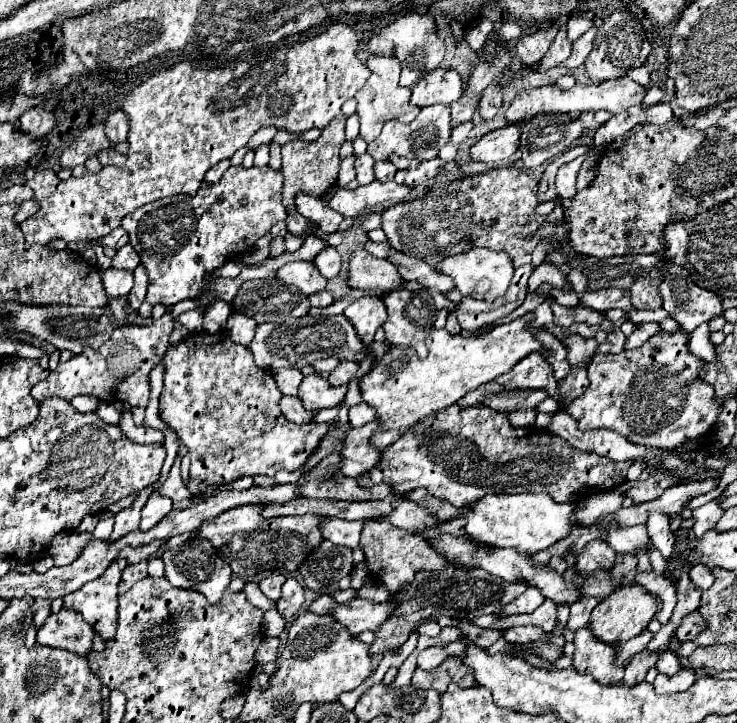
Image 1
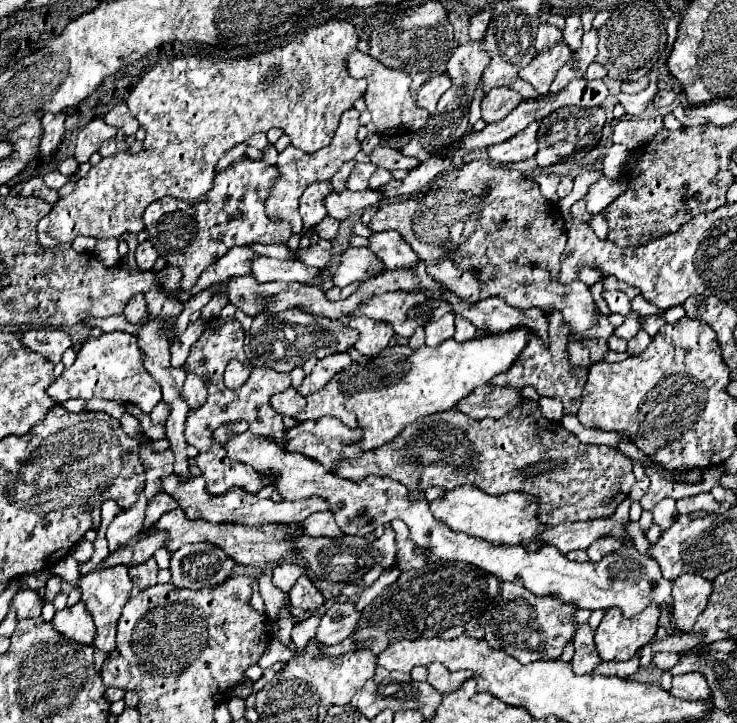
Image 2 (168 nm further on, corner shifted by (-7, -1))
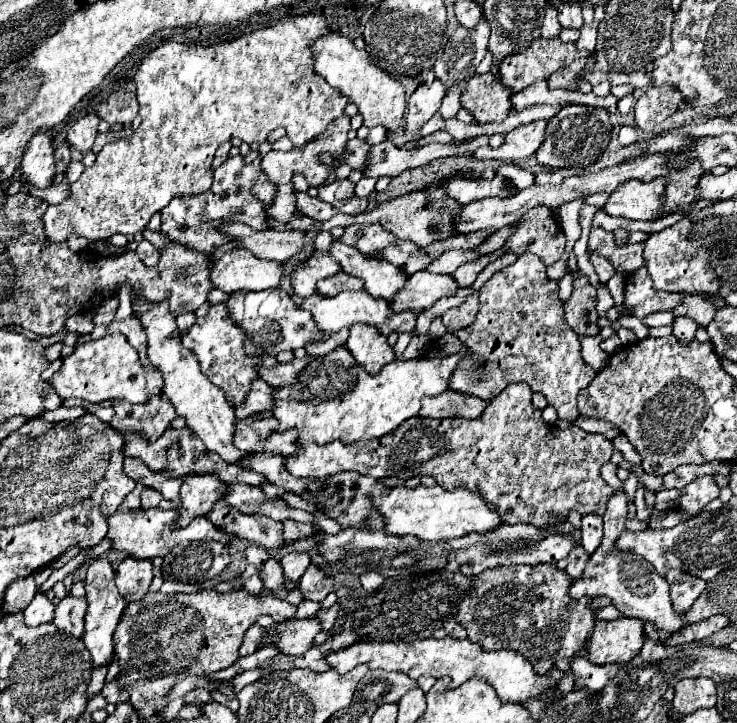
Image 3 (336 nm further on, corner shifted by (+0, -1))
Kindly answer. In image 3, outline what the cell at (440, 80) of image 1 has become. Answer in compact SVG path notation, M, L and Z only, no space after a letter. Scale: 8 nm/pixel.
M432 80L432 82L424 82L420 84L414 94L408 100L408 112L406 112L406 134L402 138L402 142L414 142L418 140L420 134L420 126L424 122L428 122L436 110L440 108L440 102L444 98L444 84L440 80Z

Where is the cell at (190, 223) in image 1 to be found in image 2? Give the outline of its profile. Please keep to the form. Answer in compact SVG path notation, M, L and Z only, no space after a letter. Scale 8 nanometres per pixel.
M239 156L231 166L227 166L223 172L215 176L215 186L209 190L203 200L199 202L183 202L177 198L161 198L153 202L145 210L145 230L149 230L149 242L157 248L159 256L167 256L169 266L179 266L183 270L183 280L181 288L189 292L195 282L199 280L201 272L209 266L215 264L219 256L229 252L233 246L249 246L249 244L285 244L291 236L291 226L287 222L273 222L265 216L265 196L269 194L269 188L273 186L273 178L277 174L275 166L263 164L259 160L249 160L247 156Z

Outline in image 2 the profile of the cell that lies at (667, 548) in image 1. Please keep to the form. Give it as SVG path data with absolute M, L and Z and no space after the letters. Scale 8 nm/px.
M665 498L653 508L653 520L661 526L661 530L669 528L669 524L673 522L675 516L677 516L677 510L675 510L675 500L673 498Z

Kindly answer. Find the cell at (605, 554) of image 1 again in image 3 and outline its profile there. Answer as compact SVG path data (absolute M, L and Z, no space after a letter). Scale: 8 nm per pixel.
M586 514L582 516L582 548L592 554L598 546L600 546L600 540L602 540L602 516L596 516L596 514Z

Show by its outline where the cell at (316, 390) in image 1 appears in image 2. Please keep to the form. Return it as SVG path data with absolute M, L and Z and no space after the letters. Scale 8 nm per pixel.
M517 328L507 334L491 334L479 340L455 342L445 340L441 348L421 346L409 358L401 356L385 356L379 360L361 360L353 362L345 370L337 372L321 390L307 396L307 406L303 412L295 414L293 420L317 422L323 416L339 418L349 428L361 428L363 434L357 442L363 442L363 450L373 450L385 444L385 440L393 440L405 424L413 420L447 412L455 408L455 404L473 392L481 384L489 384L493 376L507 372L513 360L523 352L527 344L529 328Z

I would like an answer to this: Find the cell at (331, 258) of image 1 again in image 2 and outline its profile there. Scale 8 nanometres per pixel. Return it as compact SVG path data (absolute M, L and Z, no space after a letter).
M319 238L317 244L307 246L307 248L297 248L297 250L289 250L289 254L307 264L307 266L315 266L315 268L325 268L325 264L331 260L331 242L325 238Z

